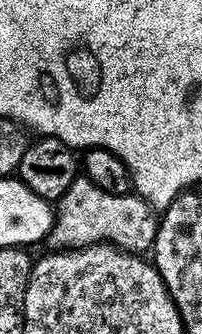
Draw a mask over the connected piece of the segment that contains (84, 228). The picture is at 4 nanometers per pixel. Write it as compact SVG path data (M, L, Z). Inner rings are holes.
M77 175L74 183L66 187L66 195L55 202L56 222L48 232L46 245L49 250L82 249L86 245L111 243L127 253L144 255L151 250L160 226L157 210L148 202L129 191L122 195L110 195L83 175Z

